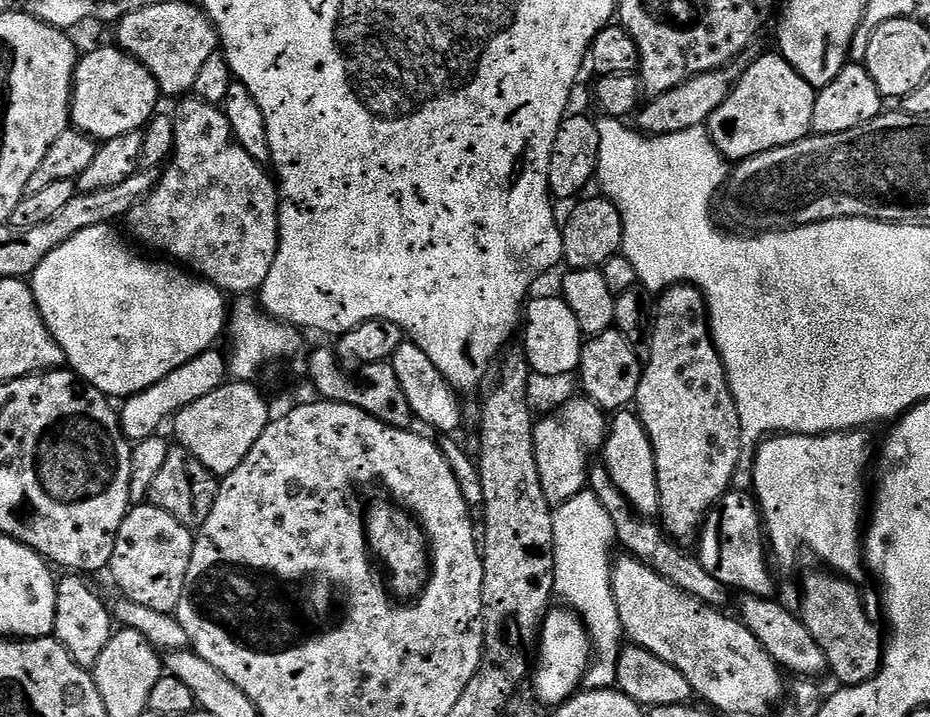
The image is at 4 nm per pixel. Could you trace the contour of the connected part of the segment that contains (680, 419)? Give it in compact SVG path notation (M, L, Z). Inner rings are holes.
M675 284L665 288L659 293L654 304L654 319L652 321L652 341L650 342L650 358L644 364L642 382L638 382L638 394L634 401L634 411L639 416L650 442L654 446L654 462L658 474L658 494L660 495L659 523L665 532L677 542L685 542L699 533L708 509L712 508L724 497L725 492L732 487L732 475L736 473L736 467L740 464L740 450L744 439L742 438L742 426L738 418L738 406L734 402L732 392L728 388L728 375L724 369L722 358L718 354L716 344L712 341L712 330L708 323L708 304L704 296L692 284Z

